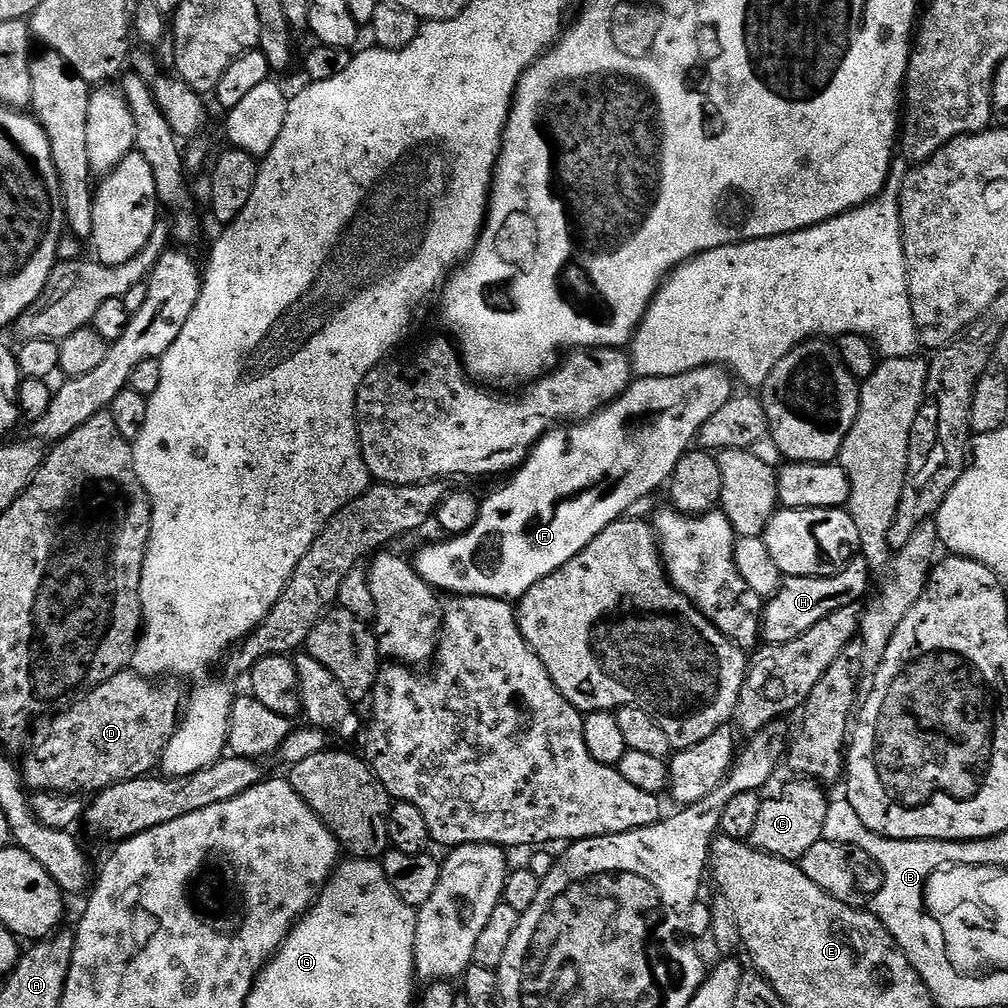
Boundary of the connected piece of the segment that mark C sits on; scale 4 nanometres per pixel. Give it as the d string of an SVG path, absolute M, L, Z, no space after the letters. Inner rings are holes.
M796 778L793 781L793 784L781 790L780 796L772 796L769 800L767 797L761 803L758 823L754 825L750 843L759 852L796 862L806 854L806 850L810 850L810 846L814 846L814 842L824 839L826 810L830 800L824 797L825 789L819 783L807 778Z

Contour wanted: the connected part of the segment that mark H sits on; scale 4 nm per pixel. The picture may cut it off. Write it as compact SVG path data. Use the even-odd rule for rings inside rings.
M857 558L850 561L836 576L790 576L762 608L762 640L764 644L785 644L798 638L810 626L822 622L826 614L842 610L842 606L863 601L870 592L868 561Z

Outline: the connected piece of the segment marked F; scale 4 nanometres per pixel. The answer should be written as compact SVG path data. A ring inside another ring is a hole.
M708 364L704 368L690 370L689 372L677 372L671 376L646 376L633 379L632 384L613 404L601 408L588 420L553 428L551 432L547 432L536 443L534 450L528 456L528 461L511 473L503 481L505 484L497 492L490 493L486 498L483 497L478 522L474 522L474 526L468 532L464 532L460 536L444 538L441 544L428 544L417 554L416 560L414 559L416 573L432 588L439 590L441 593L448 592L444 594L451 594L452 596L485 596L486 598L509 602L519 601L520 597L526 594L526 590L530 590L530 586L542 582L542 578L546 578L550 574L554 574L554 570L566 566L566 562L570 562L570 558L574 558L586 545L594 542L594 538L598 538L598 534L602 534L602 530L606 530L606 526L610 526L625 514L631 513L628 511L639 500L646 499L651 492L656 492L659 488L661 491L667 485L674 474L674 466L678 466L680 459L690 451L694 441L699 437L702 422L707 422L716 411L722 410L722 406L726 406L726 402L732 400L734 395L732 384L734 385L734 380L728 369L715 364Z

